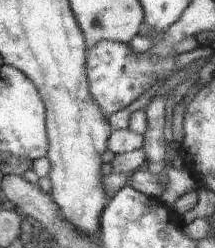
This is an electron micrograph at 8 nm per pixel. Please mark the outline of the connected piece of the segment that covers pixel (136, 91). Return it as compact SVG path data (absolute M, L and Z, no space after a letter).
M103 40L95 44L86 55L86 76L92 100L107 119L111 113L133 106L134 101L158 79L167 79L177 71L176 56L152 58L151 54L136 52L123 42Z

